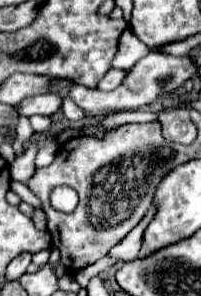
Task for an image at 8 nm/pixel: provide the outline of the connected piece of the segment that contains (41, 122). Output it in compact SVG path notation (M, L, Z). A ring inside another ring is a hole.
M31 116L29 122L31 122L31 126L33 126L35 132L45 132L45 130L49 130L51 124L53 124L53 120L51 120L49 116Z

